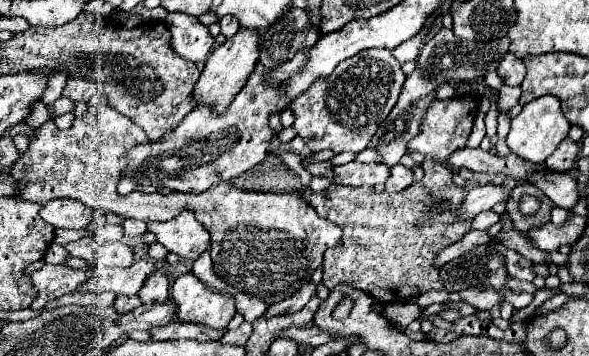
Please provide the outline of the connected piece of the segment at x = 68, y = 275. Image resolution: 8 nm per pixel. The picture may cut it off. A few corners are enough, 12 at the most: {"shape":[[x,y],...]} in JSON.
{"shape":[[44,264],[32,274],[38,298],[32,310],[86,280],[84,270]]}

